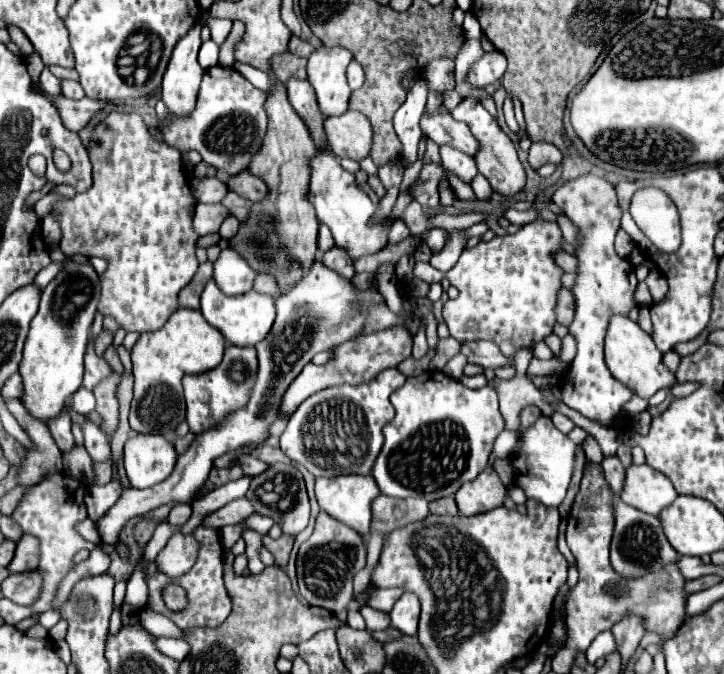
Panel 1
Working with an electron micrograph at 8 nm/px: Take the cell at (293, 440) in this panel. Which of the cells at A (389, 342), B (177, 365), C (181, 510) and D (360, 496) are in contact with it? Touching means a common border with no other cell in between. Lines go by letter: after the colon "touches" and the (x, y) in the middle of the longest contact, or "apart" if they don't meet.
A: touches (341, 384)
B: apart
C: apart
D: touches (343, 474)

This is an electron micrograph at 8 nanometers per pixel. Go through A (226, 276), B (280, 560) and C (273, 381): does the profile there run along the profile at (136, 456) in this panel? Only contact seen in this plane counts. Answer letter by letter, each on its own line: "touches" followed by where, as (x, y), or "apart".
A: apart
B: apart
C: touches (160, 482)

